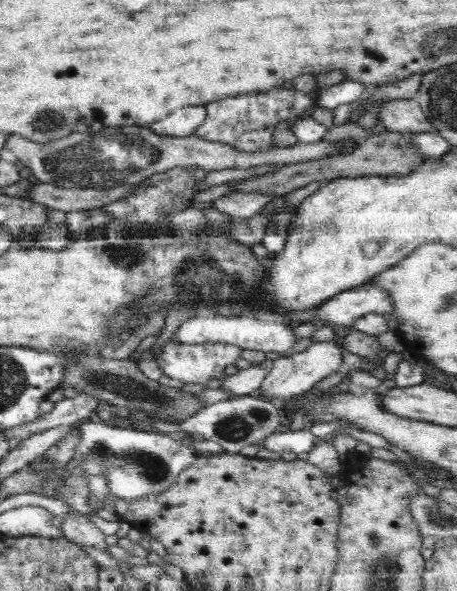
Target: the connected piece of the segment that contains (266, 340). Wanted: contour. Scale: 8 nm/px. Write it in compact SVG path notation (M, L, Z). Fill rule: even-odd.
M199 314L181 324L172 338L177 344L223 343L244 350L261 351L264 353L272 352L282 355L292 350L294 344L298 342L295 339L293 329L291 326L287 326L285 322L263 314L257 316L233 316L233 318L210 314L201 316Z

